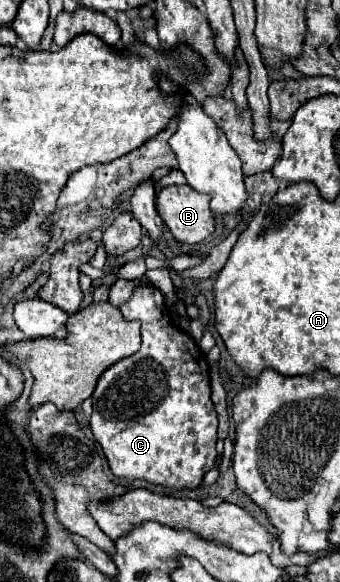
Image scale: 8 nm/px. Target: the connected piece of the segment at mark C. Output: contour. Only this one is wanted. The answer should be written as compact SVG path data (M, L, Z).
M140 286L134 296L120 306L128 320L142 322L142 348L110 366L98 380L92 394L94 412L90 416L90 428L100 442L110 470L118 478L146 480L166 488L192 490L202 484L204 474L216 462L216 428L218 418L210 400L210 376L208 362L198 344L180 328L174 326L164 304L164 296L154 286Z

